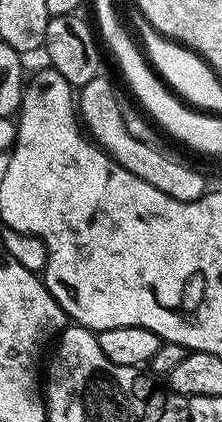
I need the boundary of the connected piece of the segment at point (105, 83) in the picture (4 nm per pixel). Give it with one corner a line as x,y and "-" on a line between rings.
96,75
94,81
86,81
86,85
78,91
78,115
96,146
105,151
115,163
122,165
122,169
130,169
134,177
142,177
146,185
154,185
154,189
166,193
166,197
174,197
174,201
198,201
202,198
206,193
203,173
163,155
158,148
151,147
146,140
139,139
128,128
128,123
124,120
124,111
116,100
116,87
106,75

